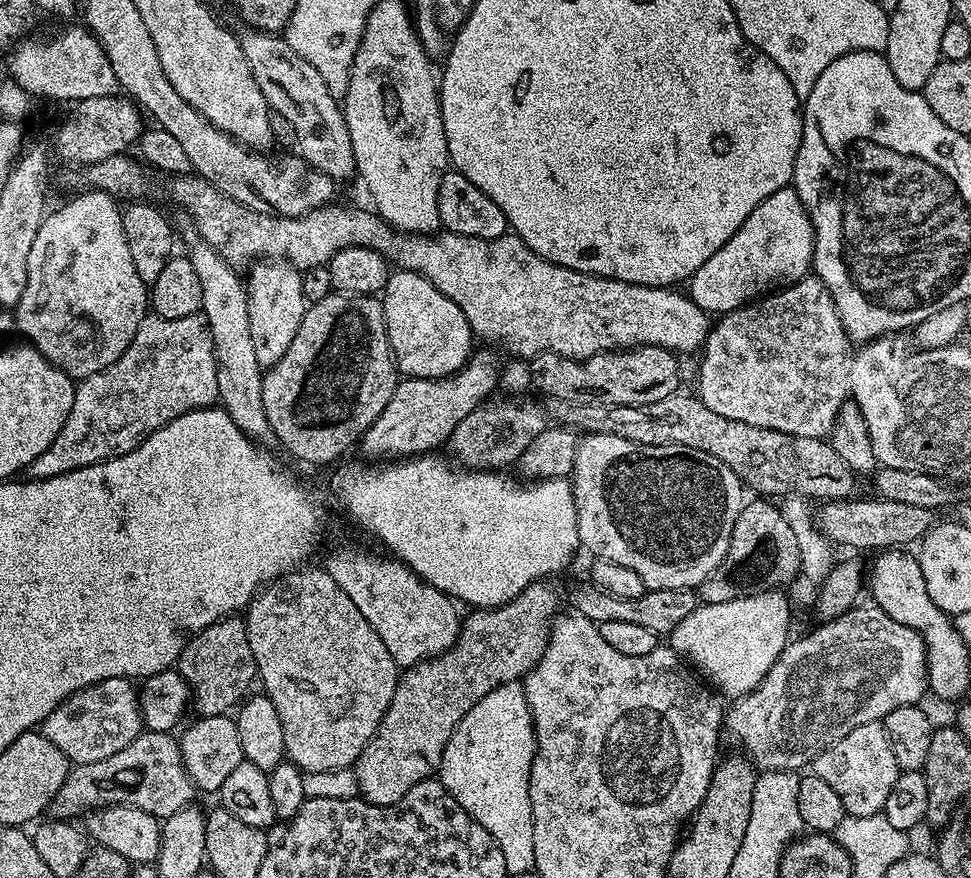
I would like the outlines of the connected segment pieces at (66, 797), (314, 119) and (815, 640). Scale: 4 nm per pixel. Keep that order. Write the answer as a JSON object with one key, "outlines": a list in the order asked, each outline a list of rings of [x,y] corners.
{"outlines":[[[[144,730],[141,731],[138,738],[134,738],[134,742],[130,742],[130,746],[126,746],[126,750],[118,750],[118,754],[110,754],[110,758],[102,758],[102,762],[90,762],[89,764],[75,765],[75,767],[69,771],[66,782],[62,782],[62,790],[58,790],[58,794],[54,794],[54,798],[48,807],[47,815],[53,820],[66,820],[72,822],[95,809],[117,804],[118,806],[134,806],[138,810],[146,810],[146,814],[150,814],[157,818],[163,818],[170,814],[178,814],[178,810],[189,807],[189,805],[193,803],[192,792],[194,793],[194,785],[191,778],[186,774],[186,766],[182,762],[179,739],[177,739],[175,735],[166,732],[150,732]]],[[[250,27],[242,30],[238,34],[240,45],[250,63],[251,73],[273,113],[291,126],[296,138],[297,155],[332,180],[343,182],[352,178],[356,163],[344,111],[337,97],[327,90],[326,82],[319,76],[318,70],[302,58],[281,35],[260,32]]],[[[869,606],[869,608],[853,607],[852,611],[844,612],[838,618],[826,620],[817,623],[817,628],[813,632],[808,632],[805,636],[793,639],[782,650],[782,654],[774,662],[774,666],[770,666],[770,670],[762,678],[762,682],[753,692],[739,697],[735,701],[733,708],[729,707],[726,712],[726,732],[733,736],[736,740],[744,743],[743,751],[746,753],[747,759],[751,760],[757,769],[765,772],[796,772],[800,770],[803,764],[811,765],[817,756],[820,756],[830,746],[834,746],[842,738],[846,738],[846,734],[850,734],[850,730],[858,730],[858,726],[863,724],[875,724],[883,721],[886,714],[890,714],[890,710],[898,710],[898,706],[910,706],[911,704],[919,705],[920,699],[923,698],[924,692],[929,691],[928,686],[928,663],[926,662],[926,650],[924,649],[924,639],[914,630],[910,630],[908,626],[900,622],[894,622],[894,618],[890,618],[890,614],[886,614],[881,608]]]]}

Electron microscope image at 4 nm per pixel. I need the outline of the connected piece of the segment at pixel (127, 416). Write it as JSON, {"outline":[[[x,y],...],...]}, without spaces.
{"outline":[[[200,313],[190,314],[190,318],[162,318],[155,314],[145,315],[138,326],[138,334],[130,346],[106,370],[90,374],[76,384],[74,406],[58,430],[58,438],[26,470],[33,480],[45,480],[66,474],[70,470],[85,468],[91,464],[100,464],[116,456],[134,450],[154,430],[174,422],[182,414],[199,408],[211,408],[219,401],[218,370],[214,358],[214,342],[210,338],[210,326]]]}

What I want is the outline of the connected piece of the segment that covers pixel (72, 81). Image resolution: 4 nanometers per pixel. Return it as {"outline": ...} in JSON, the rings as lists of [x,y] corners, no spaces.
{"outline":[[[77,24],[64,29],[54,38],[32,39],[23,39],[15,45],[10,58],[9,76],[13,83],[22,86],[31,97],[75,102],[117,93],[119,84],[113,66],[102,50],[101,43],[87,28]]]}

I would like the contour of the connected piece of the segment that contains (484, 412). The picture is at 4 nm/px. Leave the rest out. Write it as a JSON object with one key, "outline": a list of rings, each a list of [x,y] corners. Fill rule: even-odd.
{"outline":[[[516,396],[513,400],[489,399],[475,408],[458,426],[454,434],[448,439],[447,451],[452,451],[451,459],[457,465],[469,470],[508,470],[515,465],[520,456],[542,434],[546,427],[546,412],[532,400],[523,400]],[[545,416],[545,420],[544,420]]]}

